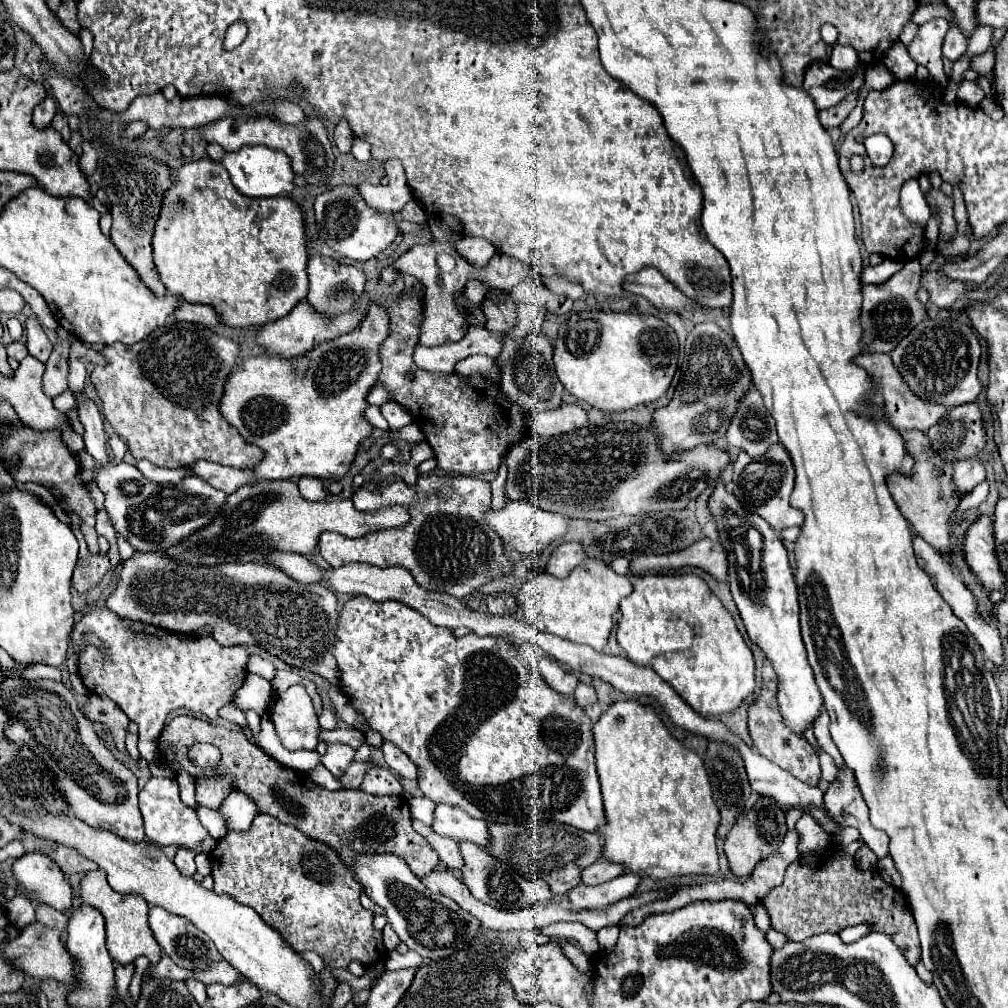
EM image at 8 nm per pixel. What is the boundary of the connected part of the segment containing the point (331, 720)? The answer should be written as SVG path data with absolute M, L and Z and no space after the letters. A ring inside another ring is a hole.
M323 704L323 710L319 712L321 728L323 730L333 730L333 728L337 728L337 722L339 722L339 718L337 718L335 708L331 704Z

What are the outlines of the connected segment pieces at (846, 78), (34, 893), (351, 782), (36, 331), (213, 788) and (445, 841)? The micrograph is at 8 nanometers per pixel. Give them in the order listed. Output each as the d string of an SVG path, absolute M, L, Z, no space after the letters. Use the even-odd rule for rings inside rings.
M813 62L807 68L803 90L811 94L817 110L827 110L839 104L847 94L857 92L863 86L865 66L859 66L857 72L839 72L827 62Z
M41 852L23 854L13 864L13 876L29 900L43 902L61 912L71 906L73 890L49 856Z
M351 762L349 770L343 774L343 778L339 778L339 782L347 788L357 788L363 782L365 772L371 770L371 766L373 762Z
M27 318L25 322L25 330L27 330L27 348L29 354L35 356L37 360L47 360L53 350L53 344L47 340L43 326L39 324L37 318Z
M223 776L217 778L203 778L197 782L195 786L195 798L197 798L197 806L209 806L209 808L217 808L231 792L231 786L227 784L229 780Z
M413 820L412 826L415 828L415 832L419 832L431 844L431 848L439 854L439 862L445 864L451 872L455 872L459 876L459 870L463 868L463 858L459 854L457 842L451 840L451 838L447 838L447 836L435 834L429 826L425 826L419 820Z

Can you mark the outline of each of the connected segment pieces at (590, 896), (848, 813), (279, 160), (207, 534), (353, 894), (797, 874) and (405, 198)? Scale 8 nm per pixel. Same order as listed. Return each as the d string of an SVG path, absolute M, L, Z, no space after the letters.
M623 874L619 878L613 878L611 882L599 884L599 886L575 886L567 892L567 900L571 910L595 910L595 908L607 908L627 896L631 896L639 884L639 874Z
M847 766L839 768L835 782L829 784L823 796L823 804L837 824L855 826L861 832L863 842L867 842L867 846L877 854L877 858L889 854L887 834L871 826L867 804L855 782L855 772L851 772Z
M243 146L239 152L227 152L223 158L223 166L227 168L233 186L249 198L273 198L287 196L293 186L293 172L289 158L283 152L275 152L267 146Z
M293 480L255 482L249 486L241 486L235 494L231 494L219 518L215 518L213 524L195 532L181 544L169 548L165 554L175 560L195 564L225 564L225 562L245 564L267 558L275 550L307 556L315 552L319 536L327 530L357 538L381 528L391 526L399 528L405 526L407 522L409 522L407 506L391 504L373 512L361 512L353 506L351 500L309 502L301 496Z
M257 814L249 832L229 832L209 858L215 894L227 894L235 902L255 908L263 922L277 930L295 952L313 950L323 958L325 970L317 974L323 1002L339 984L333 970L347 970L353 960L363 966L385 962L383 934L373 928L373 914L359 902L363 886L331 846L307 838L269 814Z
M827 850L823 856L801 856L787 868L783 884L765 896L765 906L771 914L773 928L793 942L805 942L823 932L839 934L849 926L873 922L875 930L893 936L911 966L921 960L915 918L903 894L885 884L879 872L857 870L853 856L839 858L833 850Z
M392 158L385 163L385 169L392 169L387 177L387 186L373 186L373 184L361 184L361 198L379 214L397 214L403 210L403 206L413 198L411 188L407 186L405 172L400 160Z

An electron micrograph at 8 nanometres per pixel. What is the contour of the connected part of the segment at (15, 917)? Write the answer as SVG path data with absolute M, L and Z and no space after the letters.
M17 894L7 900L7 918L15 928L25 928L29 922L35 922L35 904Z

